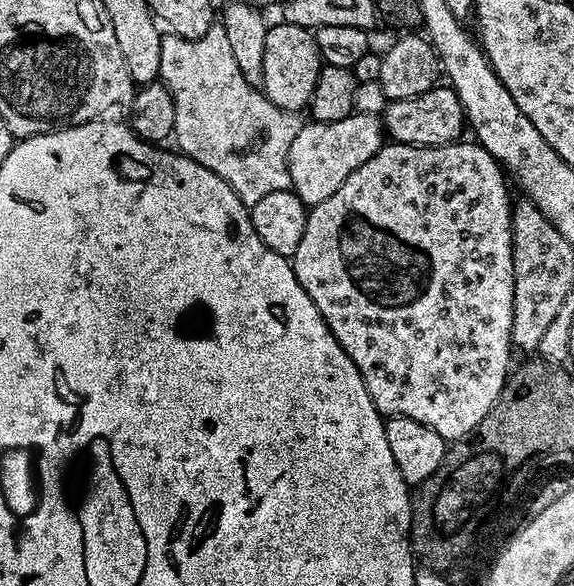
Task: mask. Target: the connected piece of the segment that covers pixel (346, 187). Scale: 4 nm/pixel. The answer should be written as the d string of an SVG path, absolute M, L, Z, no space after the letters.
M472 139L453 141L450 145L397 145L385 143L358 171L354 171L322 203L308 209L306 231L302 231L302 241L298 251L290 259L292 270L302 283L306 295L314 299L314 307L330 327L334 339L350 355L354 367L370 391L370 399L381 417L405 417L438 431L445 443L455 443L475 433L477 427L486 419L494 403L504 390L504 384L510 376L513 364L512 328L514 327L514 247L512 246L512 206L513 198L508 198L508 185L505 170L499 161L495 161L490 151L483 149Z

